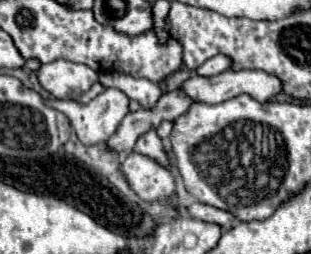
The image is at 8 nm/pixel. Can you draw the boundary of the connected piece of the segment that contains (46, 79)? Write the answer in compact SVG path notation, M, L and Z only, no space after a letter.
M56 60L42 64L42 68L38 70L38 80L54 98L76 100L78 92L84 94L98 80L98 72L94 72L86 64Z

